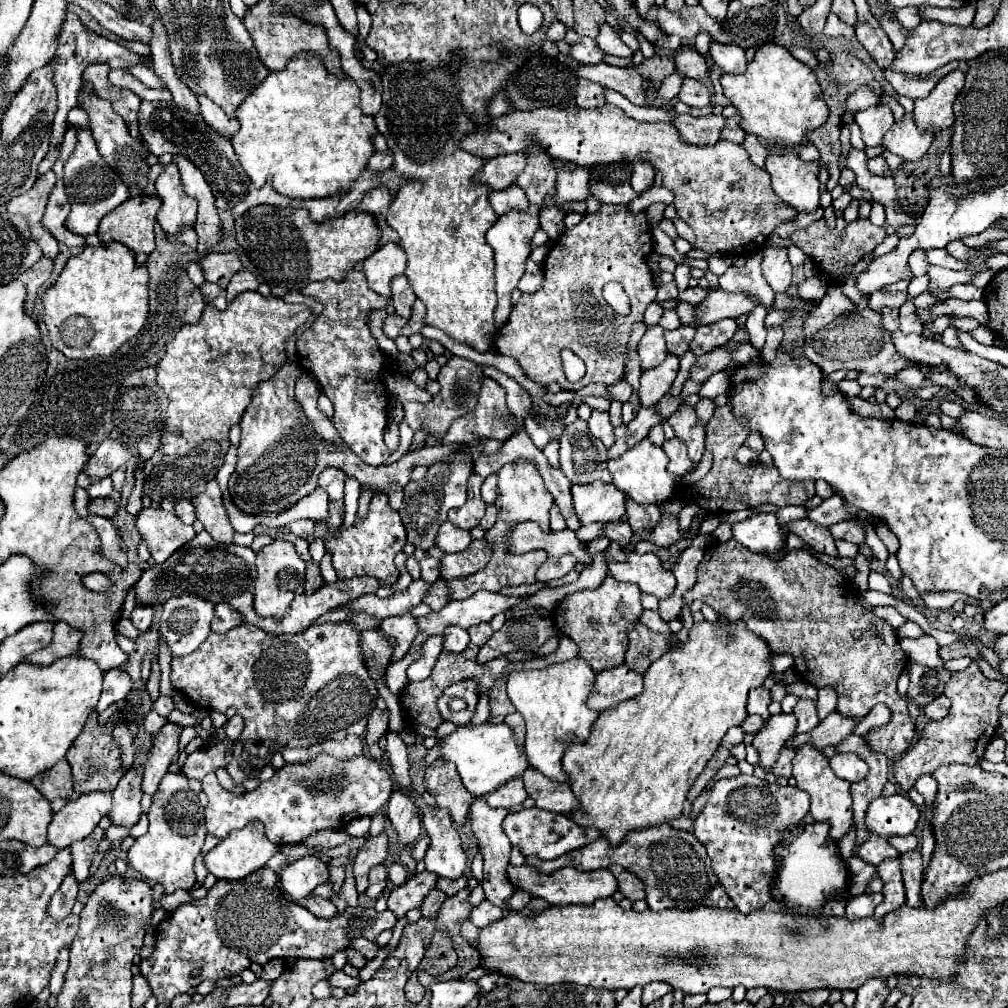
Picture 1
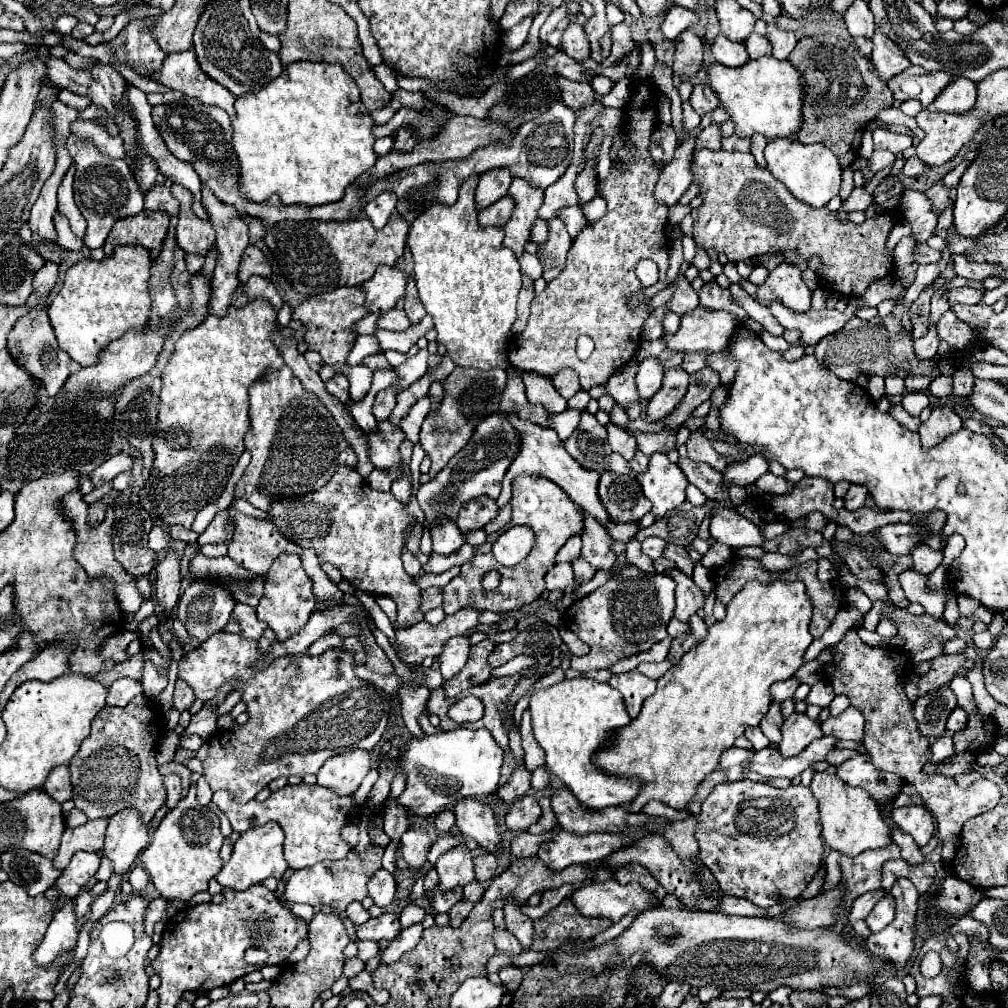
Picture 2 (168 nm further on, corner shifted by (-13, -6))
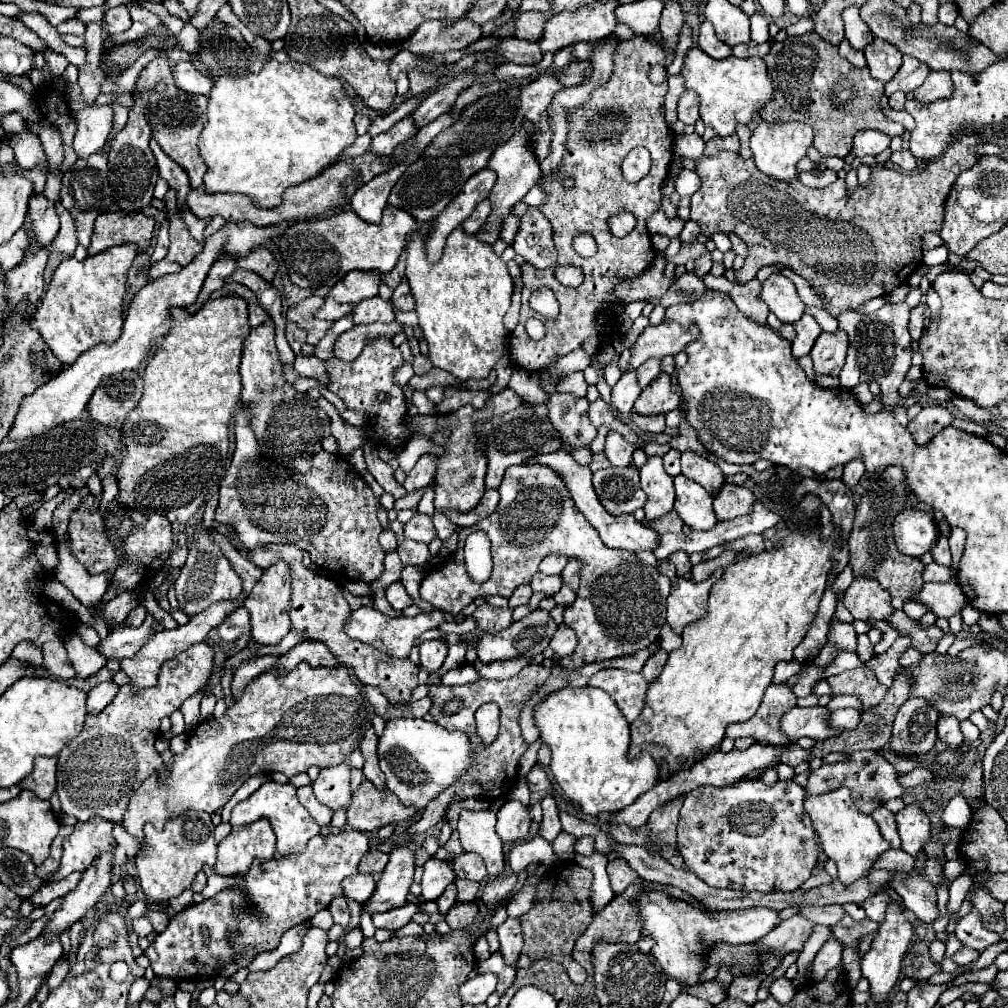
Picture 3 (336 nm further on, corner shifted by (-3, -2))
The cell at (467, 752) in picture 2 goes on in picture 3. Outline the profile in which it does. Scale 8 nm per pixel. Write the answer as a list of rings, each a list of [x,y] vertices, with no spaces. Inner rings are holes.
[[[413,717],[385,723],[383,733],[379,735],[377,755],[379,767],[387,777],[387,789],[393,791],[403,805],[415,805],[417,811],[451,787],[453,781],[473,765],[473,749],[463,731],[447,731],[437,723]]]

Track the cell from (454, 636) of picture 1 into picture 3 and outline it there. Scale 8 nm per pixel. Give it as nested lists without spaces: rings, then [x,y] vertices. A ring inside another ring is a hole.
[[[425,641],[421,647],[419,647],[419,667],[427,669],[429,673],[437,671],[443,661],[447,657],[447,643],[443,641]]]

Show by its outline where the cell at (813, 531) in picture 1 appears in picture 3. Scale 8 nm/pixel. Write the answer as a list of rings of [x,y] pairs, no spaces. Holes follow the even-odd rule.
[[[855,579],[845,591],[843,605],[851,611],[855,619],[875,621],[887,619],[895,609],[891,605],[891,595],[871,579]]]

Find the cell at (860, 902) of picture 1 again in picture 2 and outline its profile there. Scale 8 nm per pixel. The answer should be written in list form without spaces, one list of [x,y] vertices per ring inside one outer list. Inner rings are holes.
[[[887,893],[887,895],[873,907],[873,911],[867,915],[865,923],[867,923],[867,927],[869,927],[871,931],[881,931],[881,929],[885,929],[885,927],[893,921],[893,917],[895,917],[895,899]]]

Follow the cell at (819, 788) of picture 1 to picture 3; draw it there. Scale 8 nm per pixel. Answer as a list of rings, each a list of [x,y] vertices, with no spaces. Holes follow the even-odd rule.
[[[835,789],[825,795],[807,797],[805,809],[813,819],[813,827],[821,839],[821,847],[825,855],[837,863],[839,881],[843,885],[851,885],[855,879],[865,877],[873,869],[881,853],[891,849],[891,843],[887,843],[879,833],[879,825],[875,825],[871,815],[859,813],[847,789]]]

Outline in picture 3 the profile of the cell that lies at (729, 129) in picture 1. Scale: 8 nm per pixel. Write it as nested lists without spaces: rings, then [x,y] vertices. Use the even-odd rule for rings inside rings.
[[[733,135],[729,137],[715,137],[711,141],[707,141],[707,149],[705,149],[705,155],[711,157],[719,151],[733,151],[733,153],[739,153],[739,139]]]

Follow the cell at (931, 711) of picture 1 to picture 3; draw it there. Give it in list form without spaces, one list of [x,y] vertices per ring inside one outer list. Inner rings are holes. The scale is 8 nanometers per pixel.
[[[941,717],[937,723],[937,735],[939,735],[939,741],[943,741],[953,749],[963,745],[963,735],[959,729],[959,721],[955,721],[955,717]]]

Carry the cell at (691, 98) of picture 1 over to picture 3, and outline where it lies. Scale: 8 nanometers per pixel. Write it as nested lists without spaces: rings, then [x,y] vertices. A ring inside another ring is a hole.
[[[685,91],[679,99],[679,107],[677,107],[677,113],[679,113],[679,121],[683,121],[685,125],[695,125],[697,119],[699,119],[699,107],[697,107],[697,97],[695,93],[691,91]]]

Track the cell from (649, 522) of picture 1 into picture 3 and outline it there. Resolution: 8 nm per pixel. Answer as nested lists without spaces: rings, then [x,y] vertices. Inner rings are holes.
[[[683,551],[673,553],[673,555],[669,557],[669,561],[675,565],[677,577],[685,577],[685,579],[691,579],[691,577],[693,577],[693,575],[691,575],[691,567],[693,567],[693,565],[691,565],[687,553],[683,553]]]

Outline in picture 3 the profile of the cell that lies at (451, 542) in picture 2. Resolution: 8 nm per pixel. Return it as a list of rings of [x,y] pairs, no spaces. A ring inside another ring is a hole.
[[[415,513],[415,515],[411,517],[411,521],[403,525],[403,535],[405,535],[407,539],[413,539],[413,541],[429,543],[429,541],[437,535],[437,531],[435,531],[435,527],[433,527],[431,517],[427,517],[427,515],[423,515],[423,513]]]

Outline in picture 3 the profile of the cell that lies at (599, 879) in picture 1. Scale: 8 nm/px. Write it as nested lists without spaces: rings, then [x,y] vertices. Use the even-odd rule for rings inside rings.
[[[661,891],[643,893],[639,901],[639,911],[643,917],[641,933],[647,933],[657,941],[653,947],[655,959],[661,963],[661,967],[671,979],[679,981],[681,987],[695,987],[705,981],[701,973],[709,967],[705,955],[711,951],[711,945],[753,943],[765,937],[779,923],[779,913],[773,909],[755,907],[755,909],[741,909],[741,911],[709,913],[705,909],[693,907],[683,899],[675,899]]]

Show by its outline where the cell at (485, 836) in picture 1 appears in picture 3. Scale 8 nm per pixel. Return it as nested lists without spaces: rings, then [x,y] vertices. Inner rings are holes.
[[[508,917],[507,921],[497,929],[497,935],[499,935],[503,959],[507,961],[507,965],[517,969],[517,959],[524,945],[521,929],[519,929],[519,919]]]

